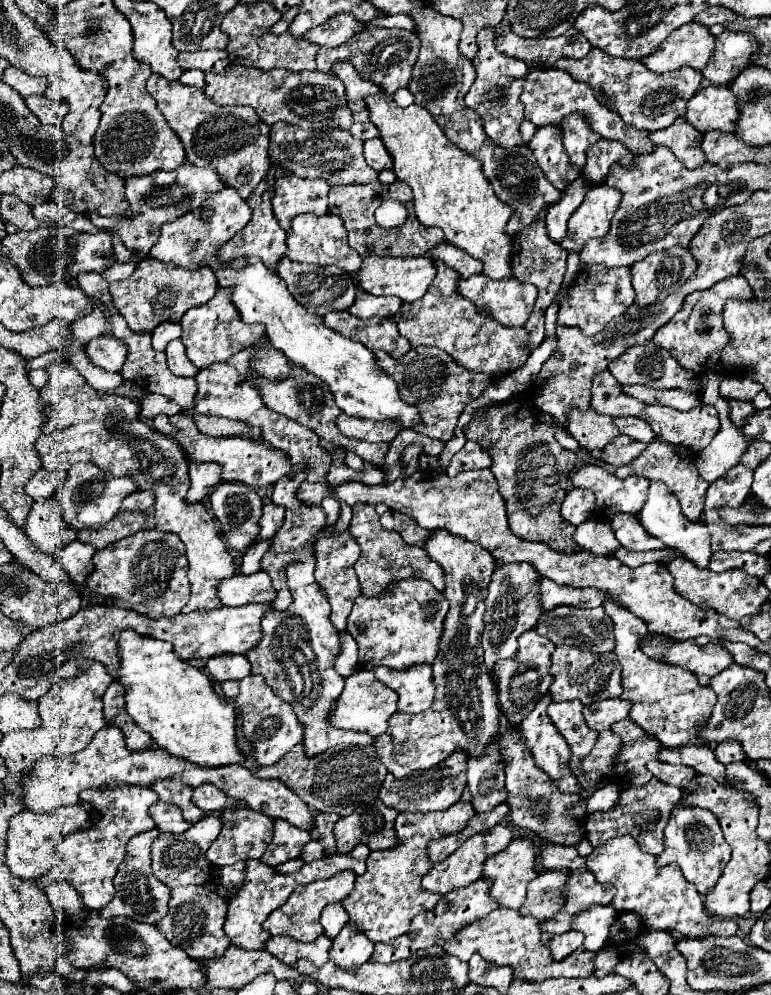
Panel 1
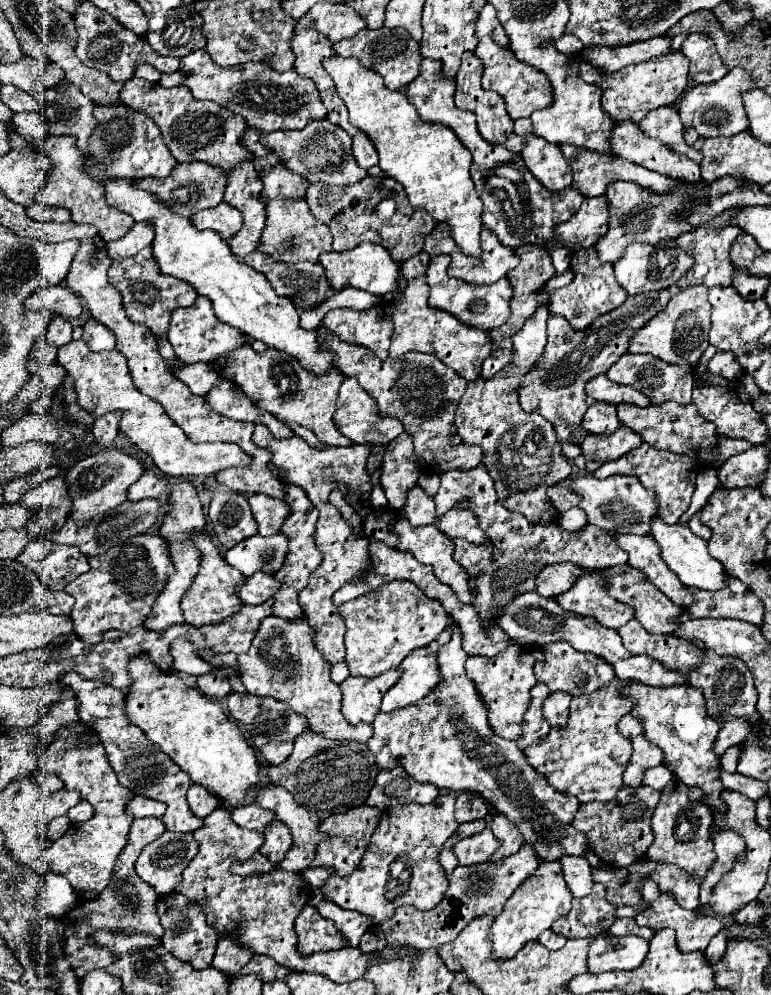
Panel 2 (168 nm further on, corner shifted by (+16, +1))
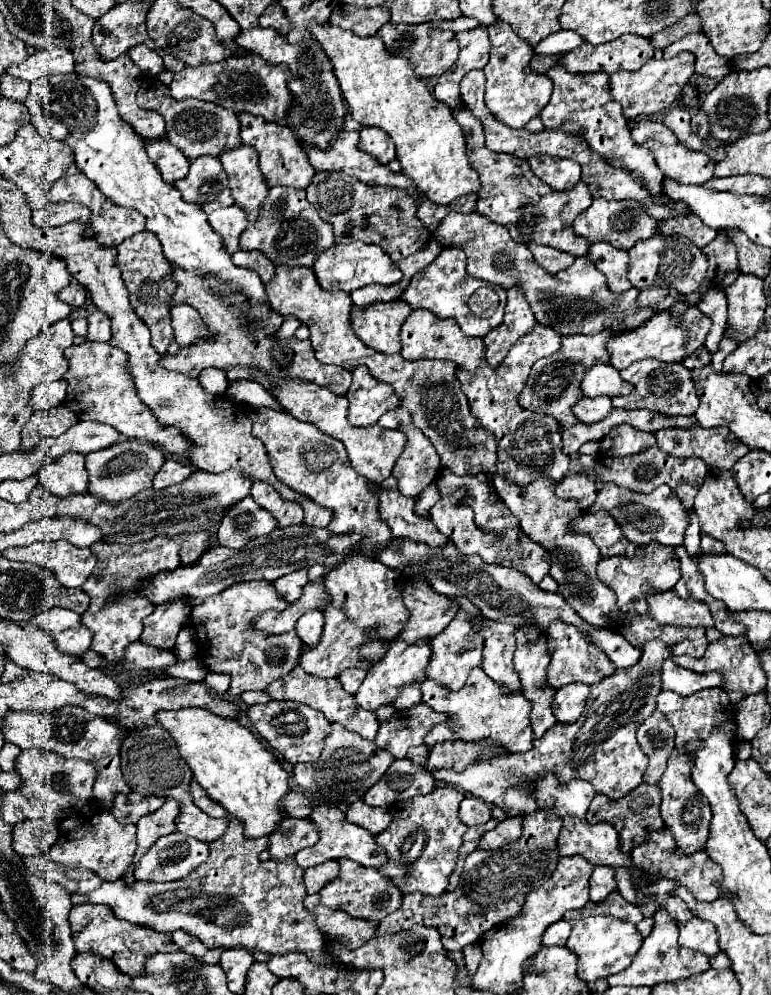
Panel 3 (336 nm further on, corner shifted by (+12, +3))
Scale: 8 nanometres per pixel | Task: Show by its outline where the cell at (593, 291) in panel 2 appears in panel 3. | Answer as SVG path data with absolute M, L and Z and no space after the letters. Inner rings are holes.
M592 243L588 249L588 257L596 265L596 269L604 273L608 289L614 295L620 295L632 287L626 277L628 253L624 249L616 249L608 243Z

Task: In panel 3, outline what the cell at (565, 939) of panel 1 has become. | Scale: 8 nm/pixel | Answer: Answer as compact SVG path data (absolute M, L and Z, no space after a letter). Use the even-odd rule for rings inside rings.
M556 921L556 923L552 923L552 925L544 931L542 943L544 943L544 945L566 945L566 939L568 939L568 935L570 935L570 929L572 929L570 923L566 923L566 921Z

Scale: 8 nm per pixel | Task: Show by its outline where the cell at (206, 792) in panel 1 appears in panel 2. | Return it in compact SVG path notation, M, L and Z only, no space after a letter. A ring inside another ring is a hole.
M190 785L190 789L188 789L188 803L190 803L192 813L196 817L200 817L200 819L204 819L206 815L210 815L220 805L218 797L214 797L202 785Z

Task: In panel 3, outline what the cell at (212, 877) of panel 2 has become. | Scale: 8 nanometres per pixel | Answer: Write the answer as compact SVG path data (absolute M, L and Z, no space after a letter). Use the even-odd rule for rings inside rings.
M226 815L228 829L224 835L210 843L210 857L188 879L170 883L136 883L134 887L124 887L122 881L104 881L92 871L74 871L56 865L48 853L40 857L26 857L24 865L30 873L44 877L48 881L60 883L68 889L70 901L78 903L102 903L108 905L116 917L126 919L136 925L148 925L156 931L172 933L184 929L198 937L208 949L252 949L270 955L286 955L300 951L316 965L338 965L344 967L330 951L330 943L316 929L314 917L306 913L302 901L306 897L304 889L304 869L296 865L290 857L288 861L266 861L262 863L258 855L268 847L268 837L248 839L244 837L244 825Z

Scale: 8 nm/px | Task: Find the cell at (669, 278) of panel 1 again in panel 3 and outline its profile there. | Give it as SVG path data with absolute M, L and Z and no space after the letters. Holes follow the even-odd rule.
M658 233L650 239L638 241L632 249L628 249L628 281L636 289L646 289L646 287L672 287L680 293L692 293L698 289L700 281L704 279L704 273L708 269L708 259L706 255L692 245L686 237L678 235L664 235Z

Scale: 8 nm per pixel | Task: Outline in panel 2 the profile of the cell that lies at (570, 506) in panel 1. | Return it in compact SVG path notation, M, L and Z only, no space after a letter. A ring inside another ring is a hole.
M554 485L554 487L550 487L548 489L548 497L550 497L550 501L552 501L552 505L560 511L560 513L564 513L564 511L568 511L568 509L572 509L572 507L576 507L578 503L580 503L580 495L576 495L570 487L566 487L566 485Z

